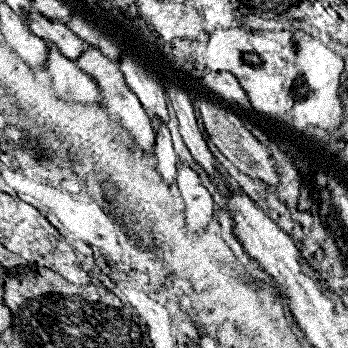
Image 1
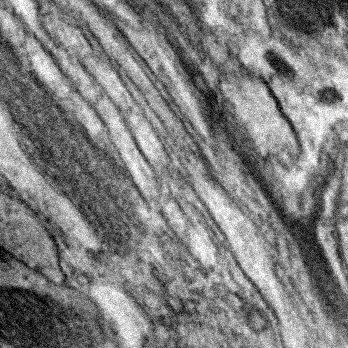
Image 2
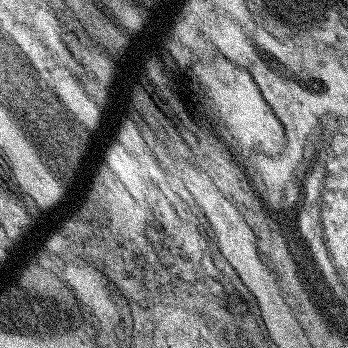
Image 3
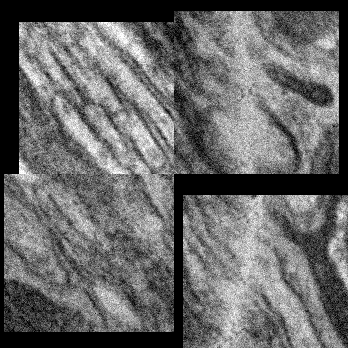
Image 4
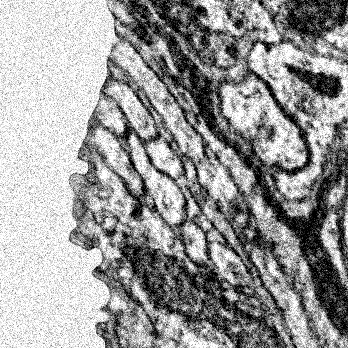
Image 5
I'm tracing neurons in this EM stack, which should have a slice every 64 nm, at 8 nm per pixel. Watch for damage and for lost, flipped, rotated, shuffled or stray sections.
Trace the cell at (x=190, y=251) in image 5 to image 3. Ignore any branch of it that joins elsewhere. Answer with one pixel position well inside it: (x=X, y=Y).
(x=167, y=218)

